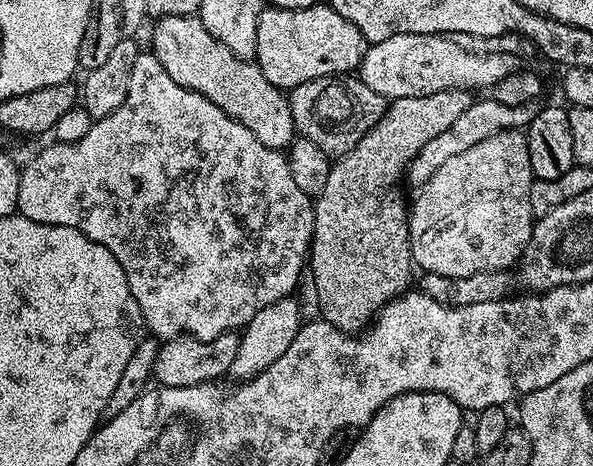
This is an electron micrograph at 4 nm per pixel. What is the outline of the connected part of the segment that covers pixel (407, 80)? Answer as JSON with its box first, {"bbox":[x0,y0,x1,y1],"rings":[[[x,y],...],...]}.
{"bbox":[358,33,526,102],"rings":[[[399,33],[387,40],[371,43],[365,49],[358,77],[371,91],[389,102],[450,90],[488,90],[507,76],[517,74],[525,68],[526,62],[523,58],[510,53],[470,53],[447,35]]]}

